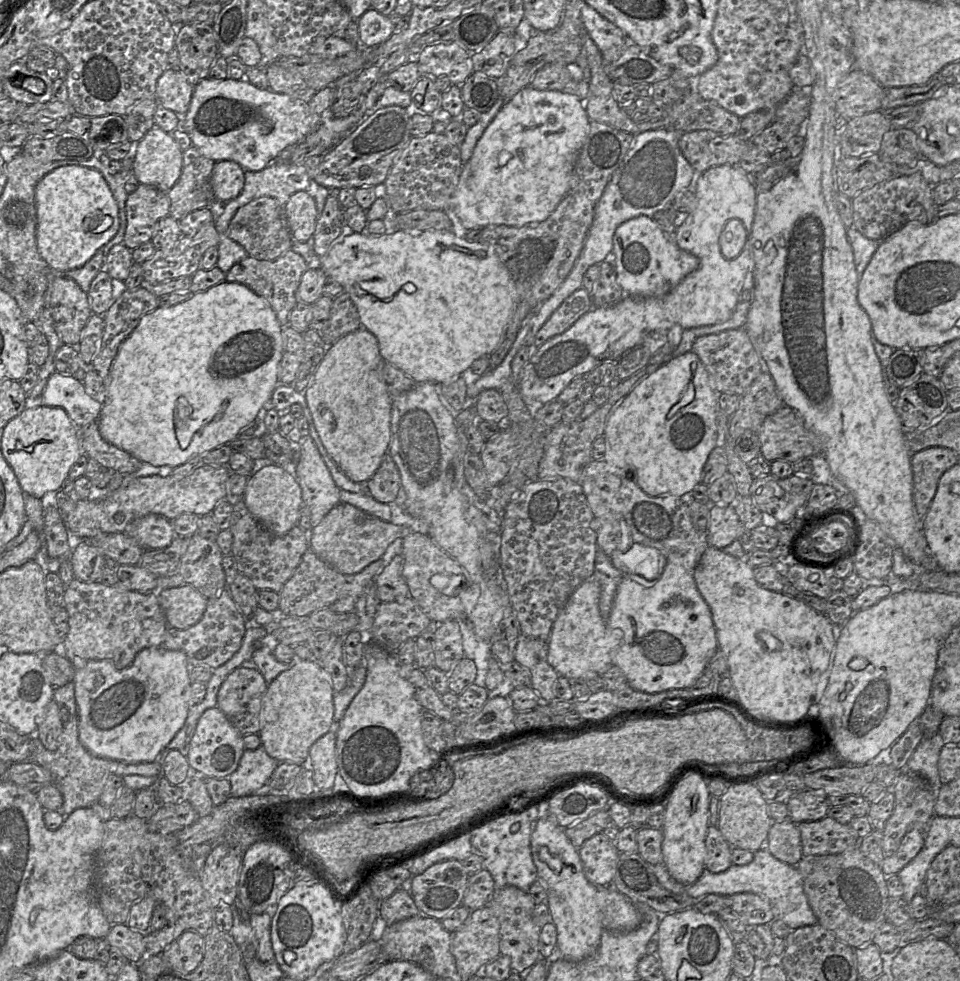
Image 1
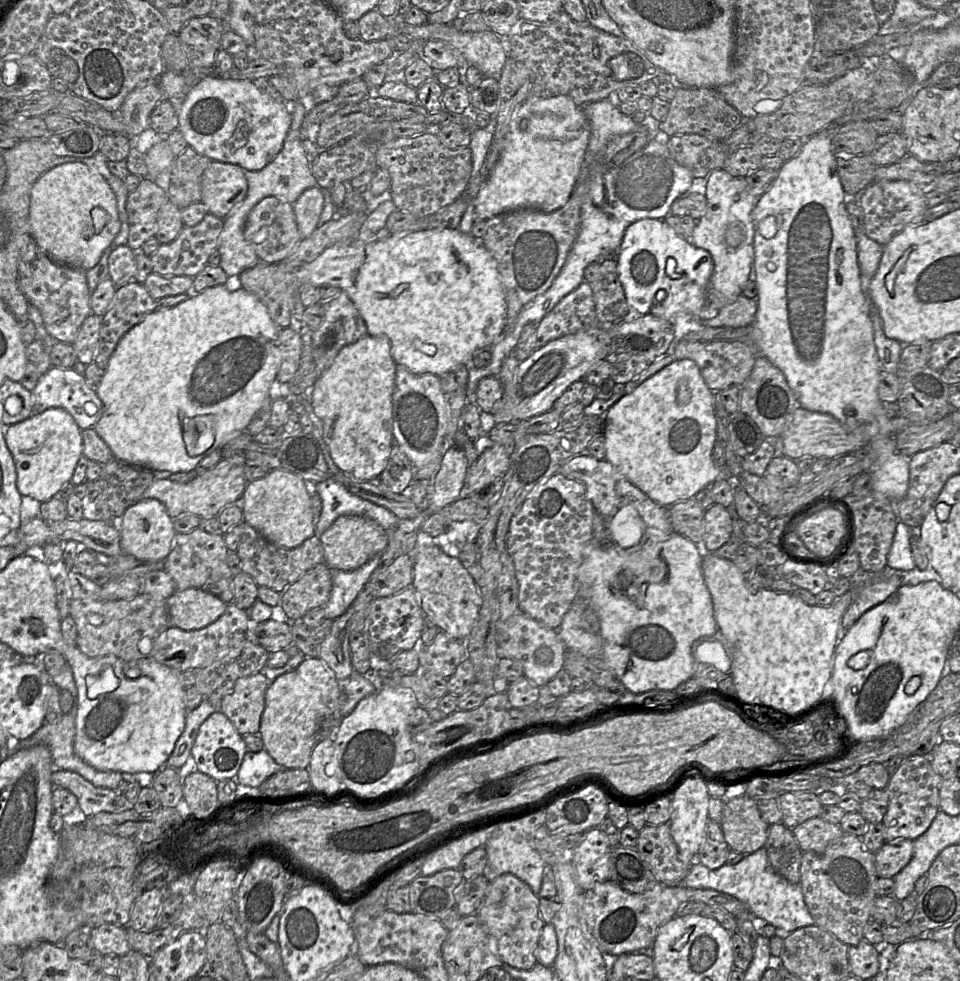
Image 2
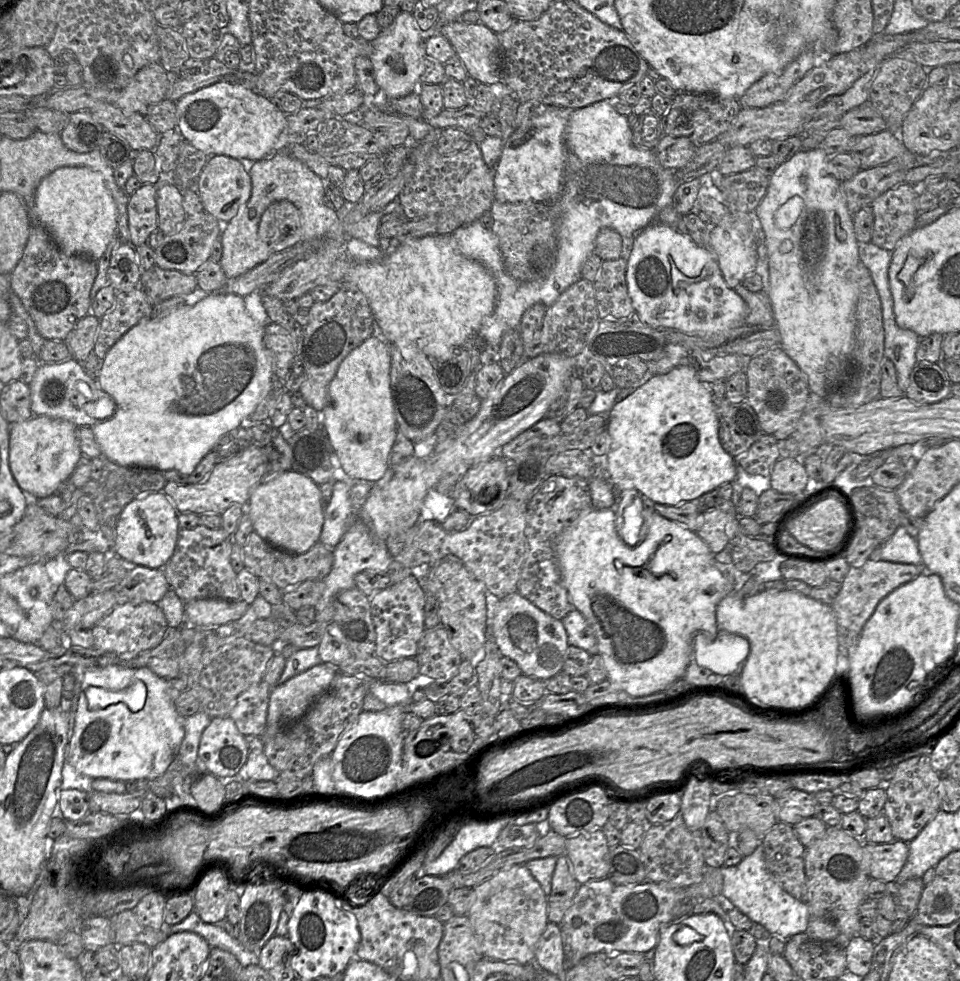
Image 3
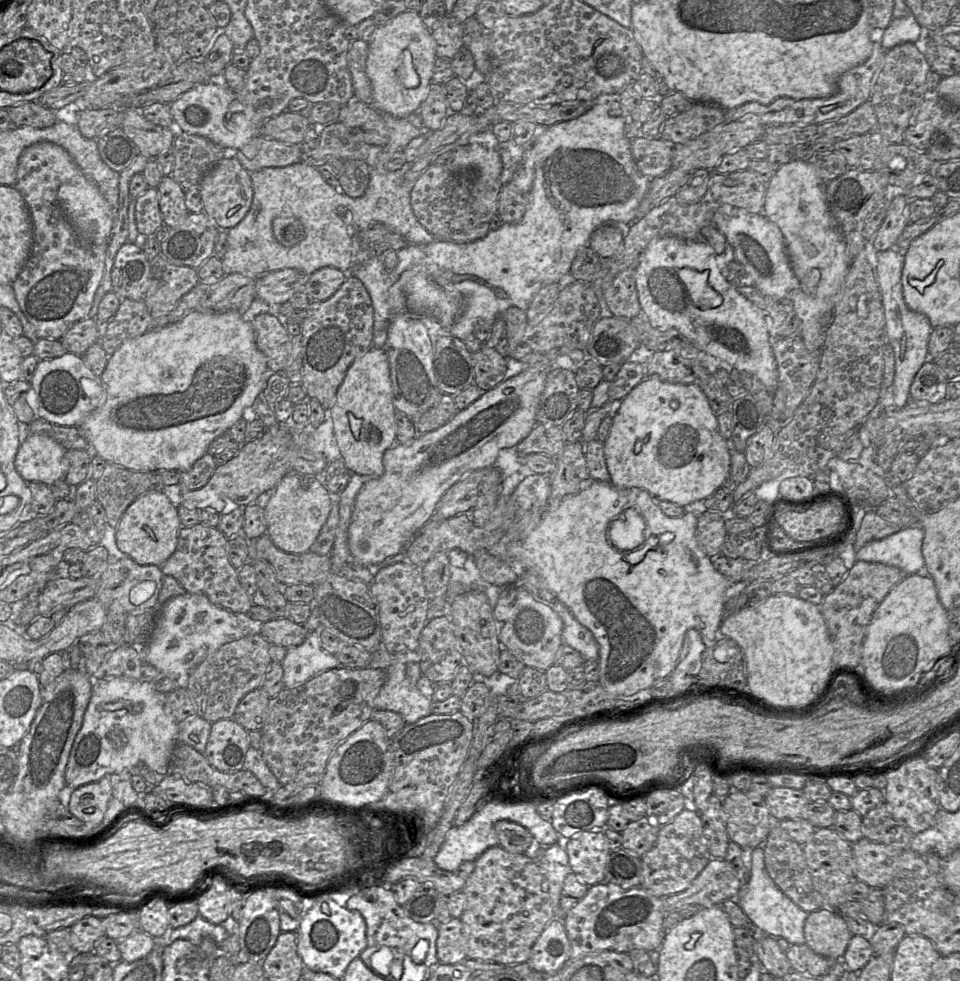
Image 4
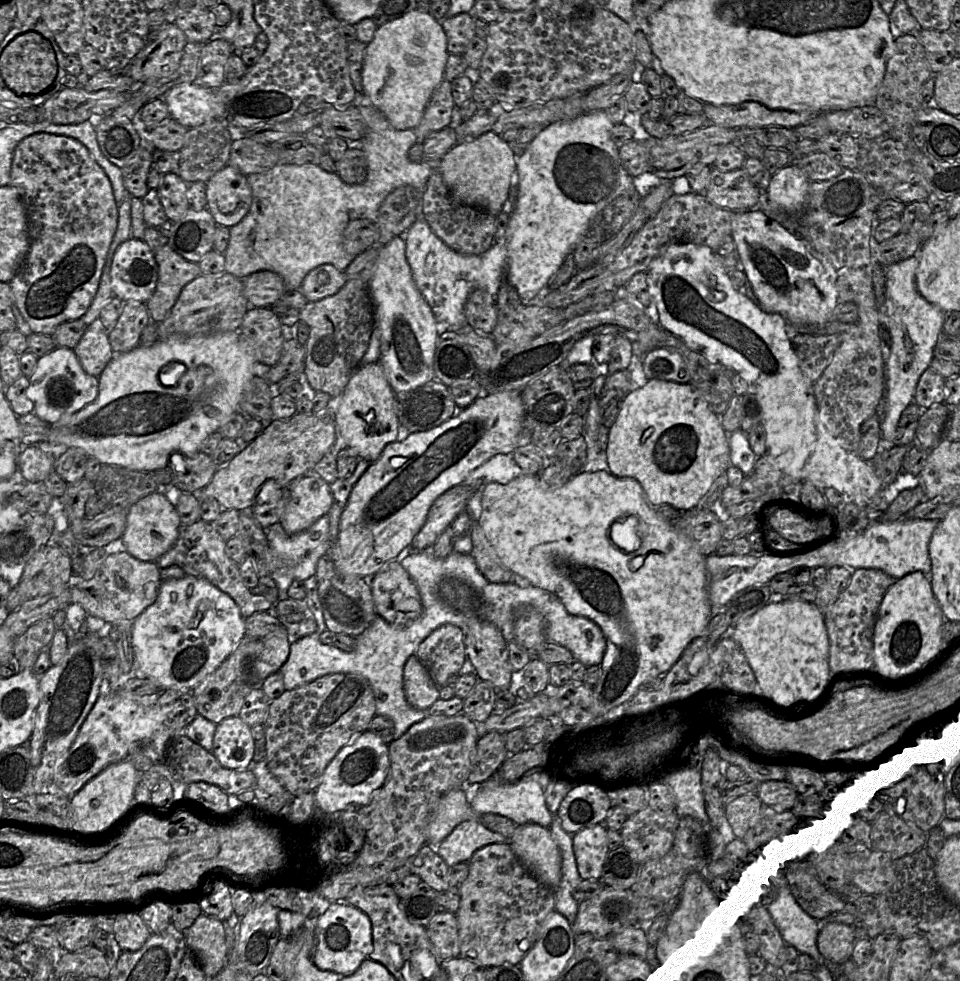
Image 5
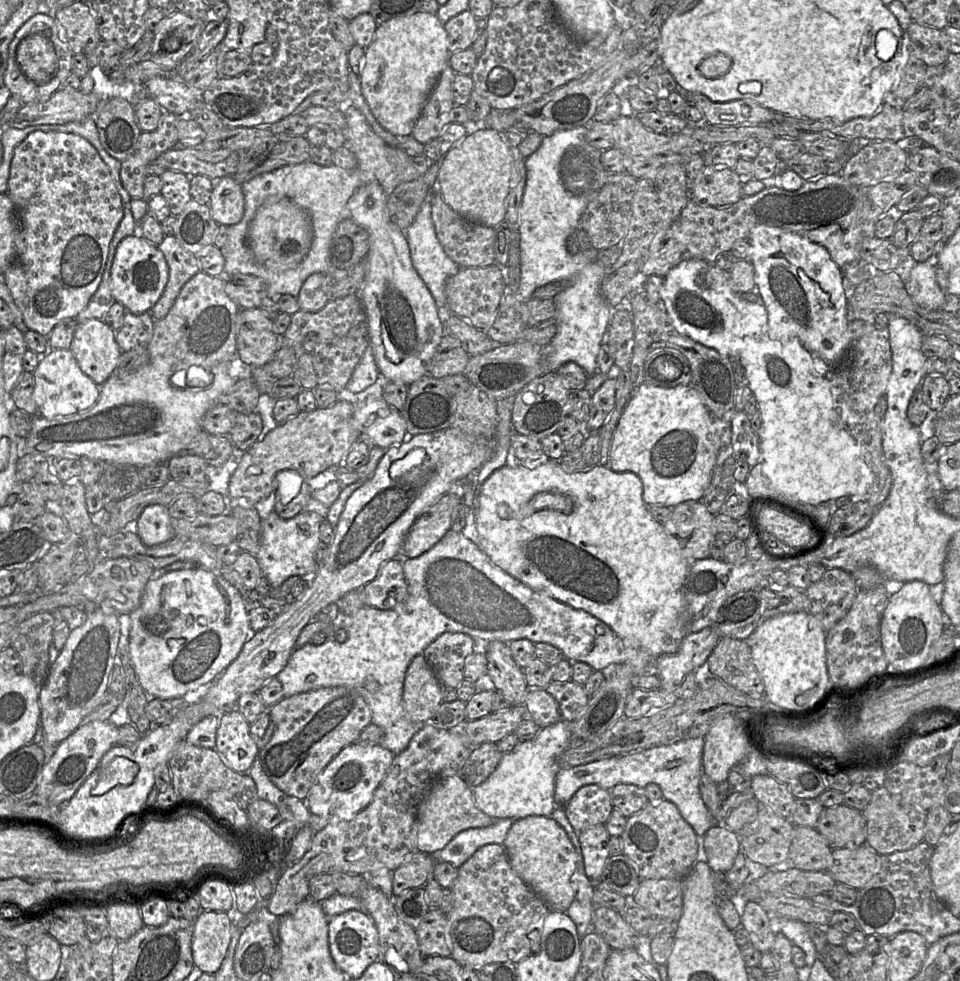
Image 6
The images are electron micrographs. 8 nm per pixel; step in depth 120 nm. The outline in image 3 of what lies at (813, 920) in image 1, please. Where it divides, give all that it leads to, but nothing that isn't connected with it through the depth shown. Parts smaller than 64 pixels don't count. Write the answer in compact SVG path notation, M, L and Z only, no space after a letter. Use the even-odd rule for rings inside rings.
M759 845L754 852L735 866L720 868L723 876L722 895L754 923L761 924L771 935L788 939L806 931L810 919L809 907L787 893L766 869L764 847Z

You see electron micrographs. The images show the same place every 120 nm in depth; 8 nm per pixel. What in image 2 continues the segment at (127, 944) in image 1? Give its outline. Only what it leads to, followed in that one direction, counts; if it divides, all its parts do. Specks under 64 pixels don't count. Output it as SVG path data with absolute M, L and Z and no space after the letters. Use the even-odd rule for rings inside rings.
M102 924L89 929L93 949L104 956L116 954L120 957L132 949L127 941L126 927L117 924Z

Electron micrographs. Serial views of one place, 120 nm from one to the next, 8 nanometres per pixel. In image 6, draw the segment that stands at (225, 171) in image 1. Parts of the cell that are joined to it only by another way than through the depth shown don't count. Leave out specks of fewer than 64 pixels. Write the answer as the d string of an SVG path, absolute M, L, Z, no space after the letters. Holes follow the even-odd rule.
M224 176L215 181L208 206L212 218L219 225L238 223L244 215L242 186L233 176Z

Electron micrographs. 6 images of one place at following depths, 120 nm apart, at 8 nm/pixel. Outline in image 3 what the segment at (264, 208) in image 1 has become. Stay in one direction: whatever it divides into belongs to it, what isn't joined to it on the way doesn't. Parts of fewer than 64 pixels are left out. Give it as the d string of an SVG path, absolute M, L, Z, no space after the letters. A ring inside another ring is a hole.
M287 200L271 203L262 213L259 238L273 253L301 242L301 223L297 208Z

